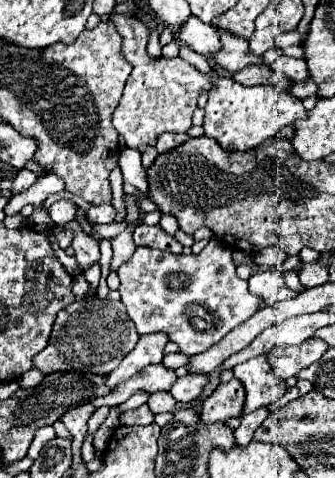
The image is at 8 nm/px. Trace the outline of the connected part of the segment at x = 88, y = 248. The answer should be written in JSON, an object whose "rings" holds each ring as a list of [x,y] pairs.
{"rings":[[[68,221],[62,225],[64,231],[72,233],[72,249],[76,251],[76,261],[80,267],[90,267],[90,263],[96,263],[100,259],[100,251],[98,251],[98,241],[84,233],[84,229],[80,227],[78,221]]]}

